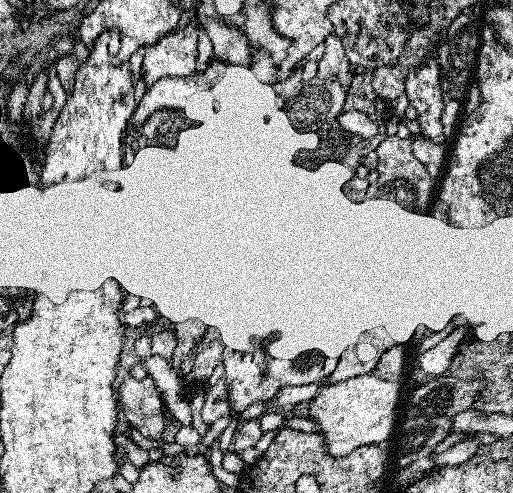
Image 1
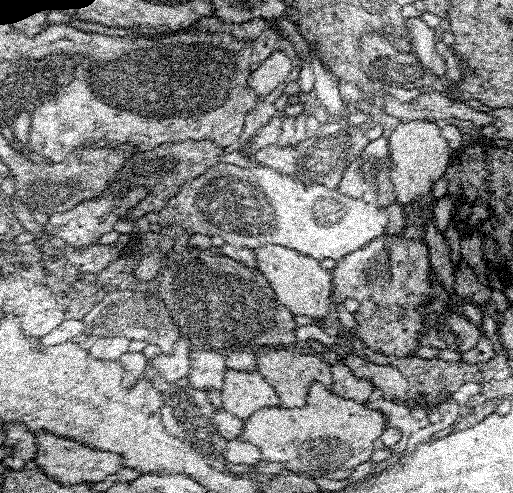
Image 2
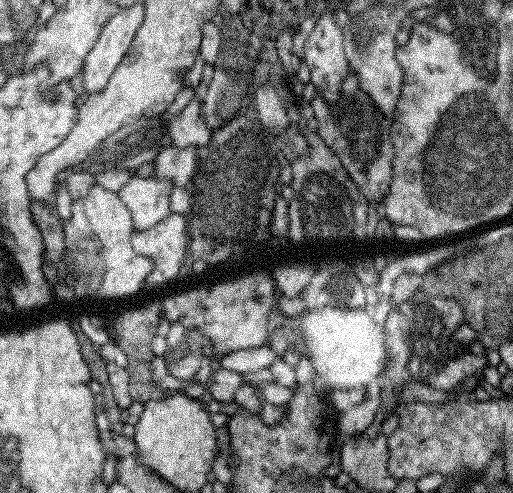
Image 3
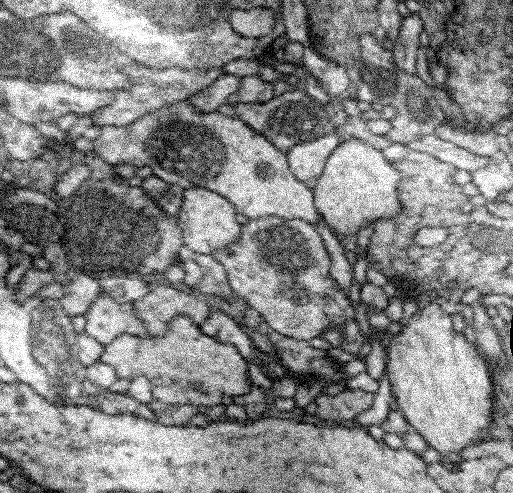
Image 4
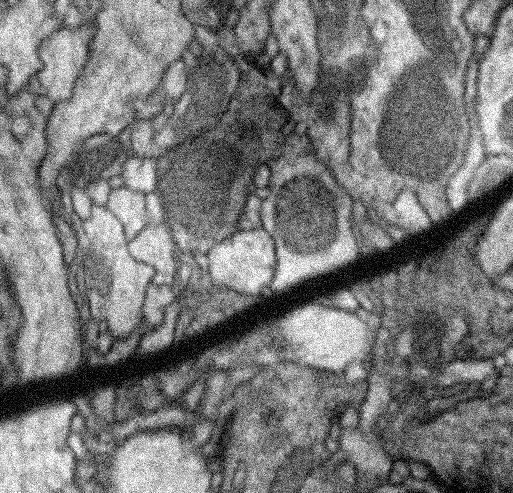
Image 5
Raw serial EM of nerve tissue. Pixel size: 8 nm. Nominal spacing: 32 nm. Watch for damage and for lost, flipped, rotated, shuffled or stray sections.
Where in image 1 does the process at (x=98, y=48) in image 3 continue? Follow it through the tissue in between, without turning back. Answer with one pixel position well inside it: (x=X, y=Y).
(x=176, y=56)

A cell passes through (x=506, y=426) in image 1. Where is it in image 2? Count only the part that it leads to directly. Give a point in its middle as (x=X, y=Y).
(x=423, y=48)

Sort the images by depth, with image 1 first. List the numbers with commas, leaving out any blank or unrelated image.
1, 4, 5, 2, 3

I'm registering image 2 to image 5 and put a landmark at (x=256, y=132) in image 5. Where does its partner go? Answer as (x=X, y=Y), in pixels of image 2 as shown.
(x=162, y=255)

